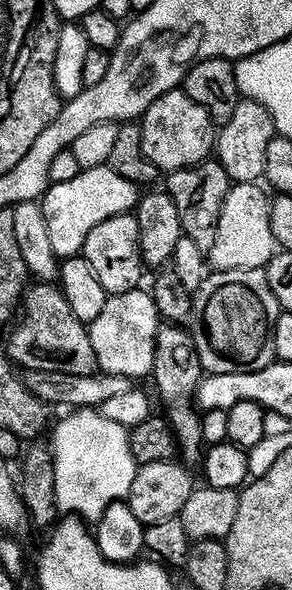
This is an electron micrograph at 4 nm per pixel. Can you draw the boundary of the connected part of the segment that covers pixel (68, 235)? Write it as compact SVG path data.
M108 166L83 168L75 178L67 182L49 184L39 203L43 218L47 218L47 234L51 238L51 250L58 258L78 255L94 226L99 226L107 218L120 212L136 209L139 199L138 185L133 184L123 174L115 174Z

